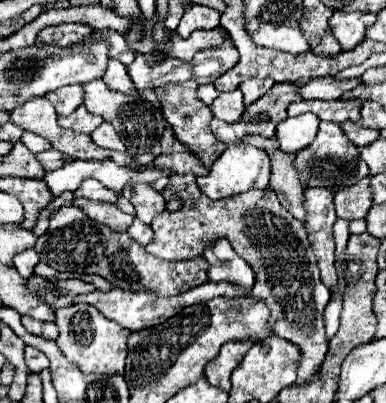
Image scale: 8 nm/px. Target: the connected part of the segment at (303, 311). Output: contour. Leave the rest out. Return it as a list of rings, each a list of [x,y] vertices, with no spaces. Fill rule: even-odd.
[[[184,174],[184,176],[172,176],[168,186],[162,192],[164,200],[170,198],[180,198],[184,202],[184,206],[178,212],[162,212],[154,222],[152,222],[152,230],[156,232],[156,238],[152,244],[146,246],[146,250],[158,258],[164,260],[190,260],[196,256],[204,254],[204,248],[208,244],[214,244],[220,238],[228,238],[232,248],[252,266],[254,274],[256,274],[256,284],[252,290],[254,298],[262,298],[266,302],[266,306],[272,312],[272,332],[276,336],[282,336],[284,340],[290,340],[294,344],[300,346],[302,350],[302,358],[298,364],[298,380],[296,384],[304,384],[308,382],[320,368],[326,350],[328,350],[328,340],[326,340],[326,328],[324,328],[324,308],[330,300],[330,290],[322,284],[320,280],[320,270],[318,270],[318,262],[316,256],[310,248],[310,240],[306,234],[306,228],[300,220],[292,218],[292,214],[282,208],[282,204],[278,202],[276,194],[268,188],[268,190],[248,190],[224,200],[210,200],[208,196],[204,196],[204,192],[200,192],[196,178],[192,174]]]

